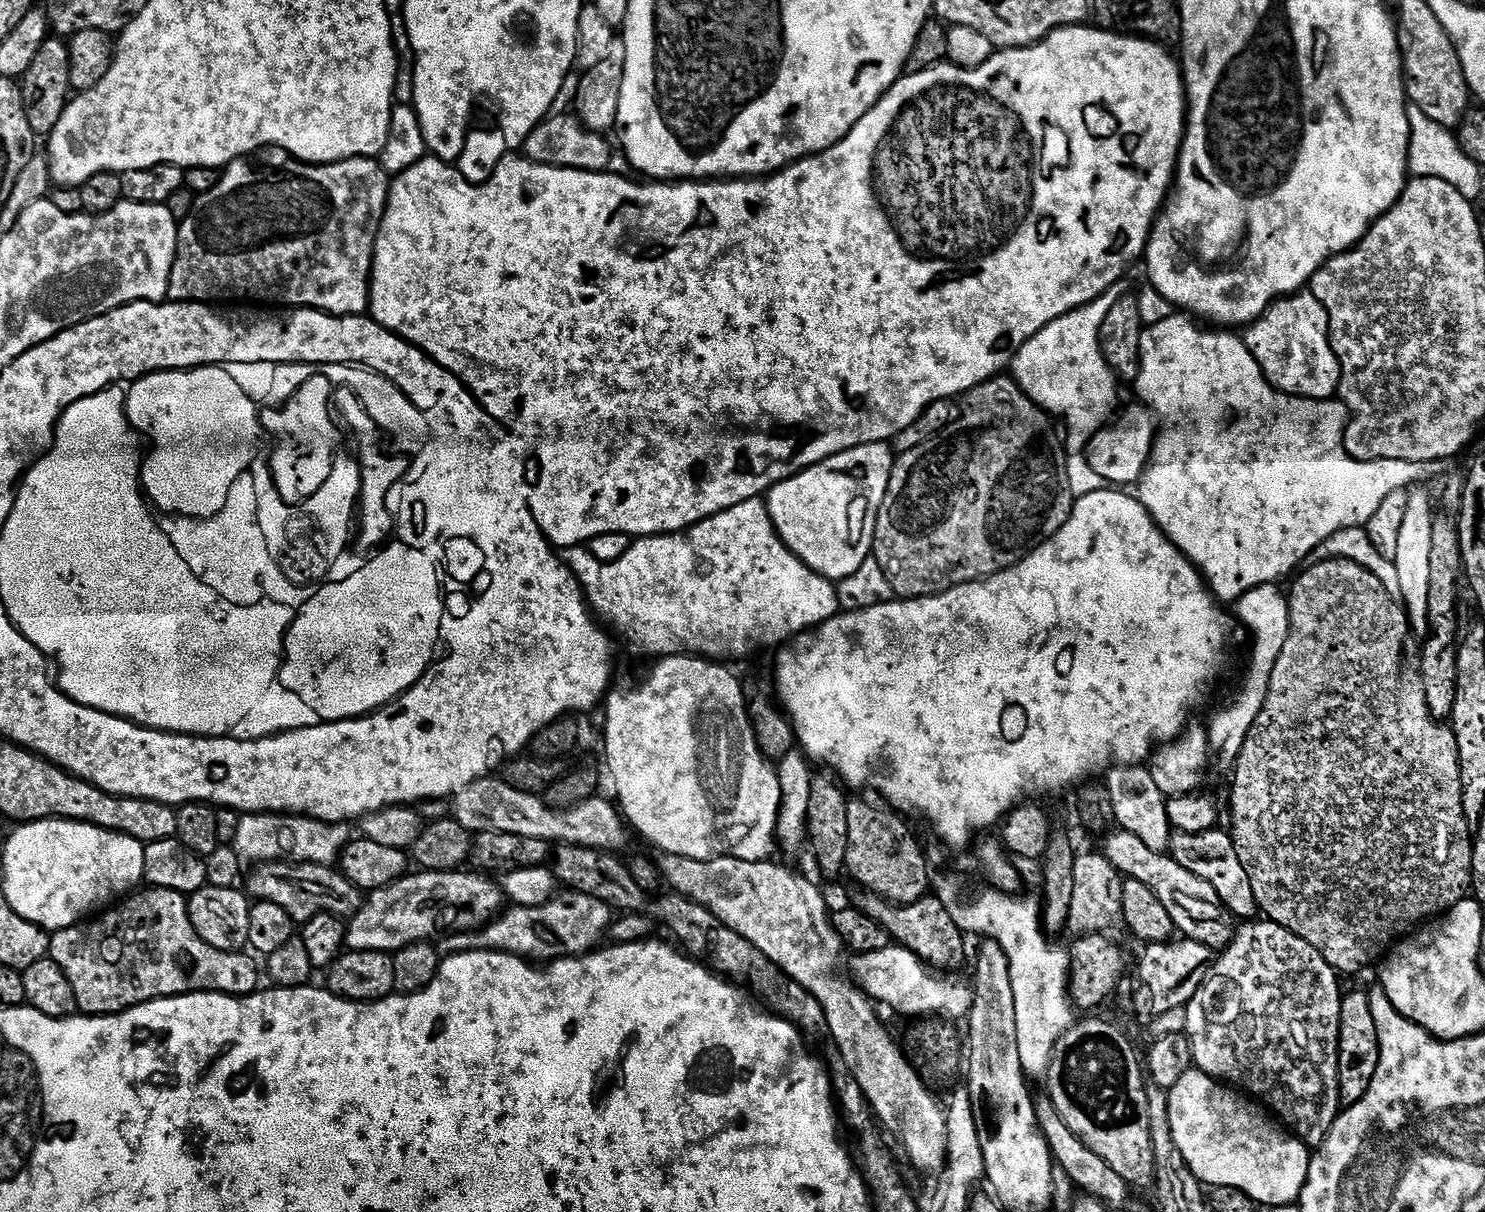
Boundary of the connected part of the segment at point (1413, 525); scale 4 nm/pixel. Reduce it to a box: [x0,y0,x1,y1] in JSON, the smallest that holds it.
[1394,486,1434,633]

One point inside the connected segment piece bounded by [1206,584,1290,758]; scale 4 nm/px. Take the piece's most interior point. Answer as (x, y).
(1264, 610)

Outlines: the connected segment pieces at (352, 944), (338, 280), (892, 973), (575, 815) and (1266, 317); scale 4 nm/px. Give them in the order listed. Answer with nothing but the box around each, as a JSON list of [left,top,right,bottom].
[[345,870,506,954],[168,156,390,316],[851,946,973,1022],[451,778,629,854],[1244,290,1340,400]]

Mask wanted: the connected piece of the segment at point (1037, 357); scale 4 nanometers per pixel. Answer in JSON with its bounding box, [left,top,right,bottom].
[1010,290,1121,498]

